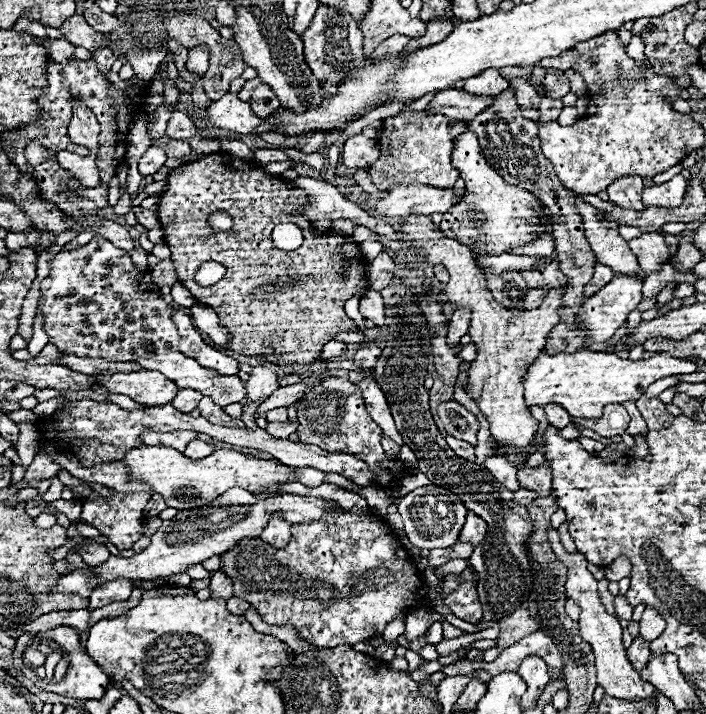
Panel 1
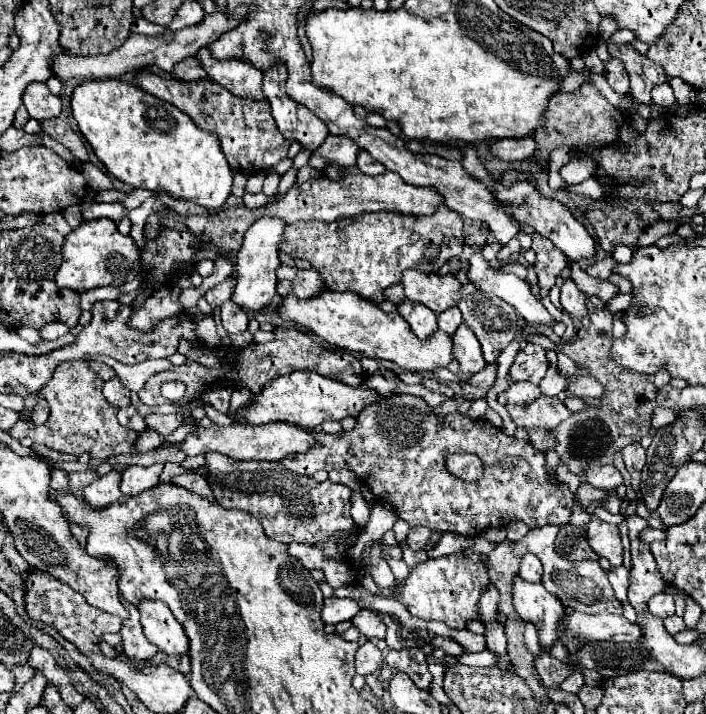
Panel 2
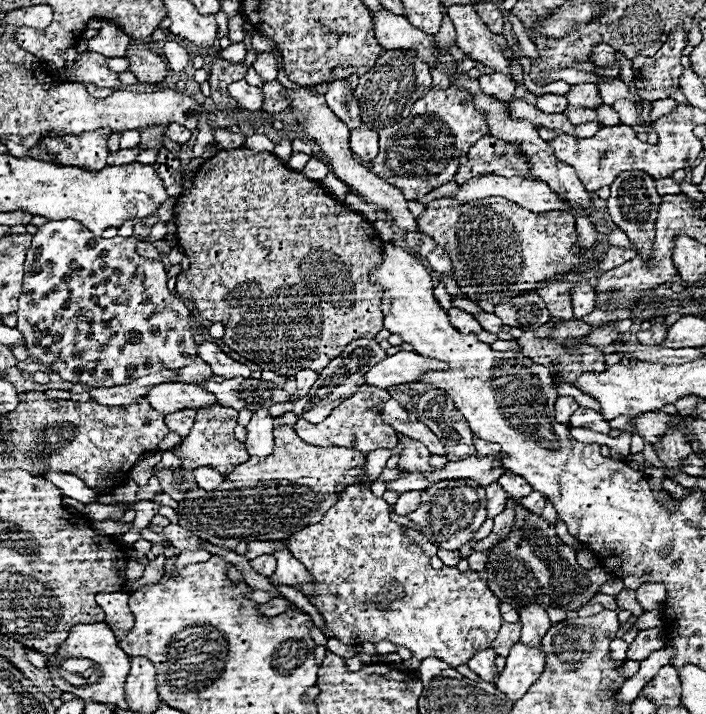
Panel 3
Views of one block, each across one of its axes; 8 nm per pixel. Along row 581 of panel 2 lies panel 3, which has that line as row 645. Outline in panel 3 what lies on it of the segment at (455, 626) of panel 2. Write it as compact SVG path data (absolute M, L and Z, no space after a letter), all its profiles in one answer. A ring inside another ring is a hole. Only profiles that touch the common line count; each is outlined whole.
M348 486L318 524L310 524L288 538L288 548L314 578L314 592L308 600L324 618L324 634L340 638L344 644L390 640L406 646L420 660L434 656L450 666L466 664L474 652L488 648L496 638L502 626L498 600L478 578L478 572L460 572L450 566L434 570L430 556L414 546L388 514L390 506L376 498L370 488Z

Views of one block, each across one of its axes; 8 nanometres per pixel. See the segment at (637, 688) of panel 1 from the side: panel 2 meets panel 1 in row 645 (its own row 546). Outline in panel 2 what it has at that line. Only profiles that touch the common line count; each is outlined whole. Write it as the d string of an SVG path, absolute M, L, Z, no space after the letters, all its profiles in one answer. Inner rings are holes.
M592 516L586 526L586 540L598 556L610 560L612 566L622 566L622 542L618 526L606 524L598 516Z

